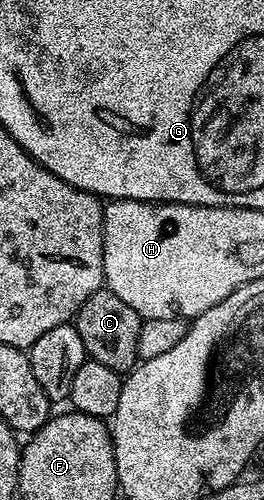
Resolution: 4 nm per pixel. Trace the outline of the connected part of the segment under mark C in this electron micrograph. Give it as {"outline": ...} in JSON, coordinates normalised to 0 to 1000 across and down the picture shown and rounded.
{"outline":[[[386,574],[292,622],[280,648],[295,670],[311,676],[311,694],[345,720],[417,734],[417,742],[481,750],[523,728],[523,666],[538,636],[508,614],[489,614],[466,598],[447,598],[424,580]]]}

